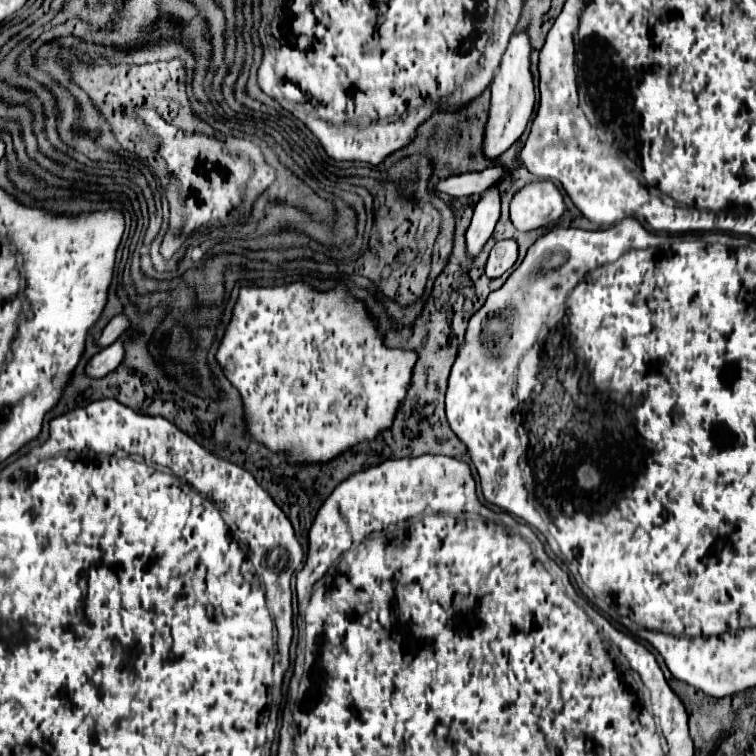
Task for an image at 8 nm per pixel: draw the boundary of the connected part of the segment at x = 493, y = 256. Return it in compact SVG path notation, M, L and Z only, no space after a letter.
M516 240L496 242L496 246L490 252L488 264L486 264L486 276L492 280L500 278L504 272L508 272L512 268L512 264L516 264L516 258L518 258Z

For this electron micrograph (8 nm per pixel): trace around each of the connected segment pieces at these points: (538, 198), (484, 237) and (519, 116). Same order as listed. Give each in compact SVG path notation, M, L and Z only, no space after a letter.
M550 180L524 186L510 202L510 220L520 232L548 226L556 222L564 212L564 196Z
M494 188L482 194L474 210L472 224L466 230L466 248L468 248L470 258L476 258L484 250L486 242L494 234L498 218L500 218L500 196L498 196L498 190Z
M528 28L514 34L510 38L510 44L502 56L500 68L492 80L492 102L490 102L490 118L486 124L486 136L484 136L484 154L488 158L496 158L502 152L506 152L524 132L532 110L534 110L534 78L530 70L530 36Z

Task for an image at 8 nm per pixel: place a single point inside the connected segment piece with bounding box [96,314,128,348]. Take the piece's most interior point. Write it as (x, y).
(114, 328)

